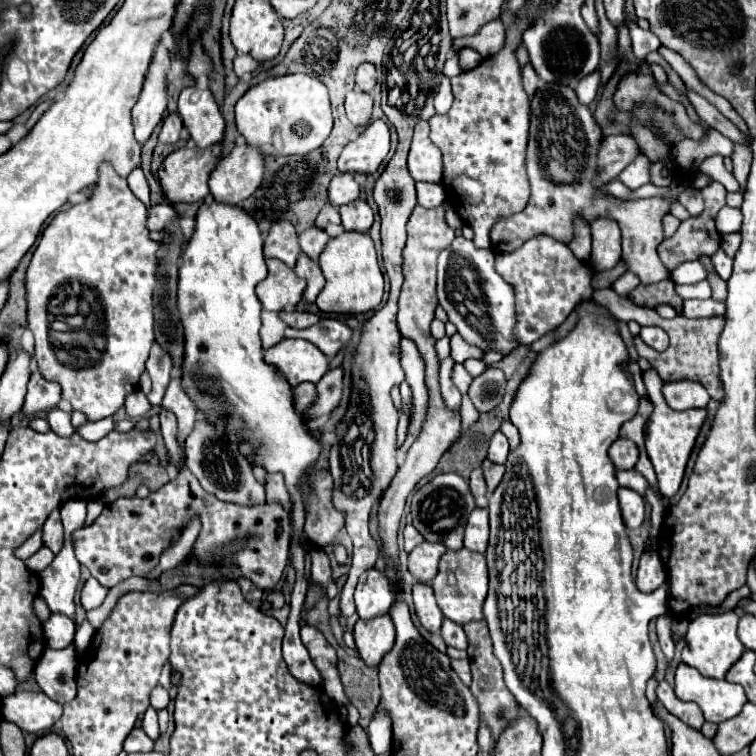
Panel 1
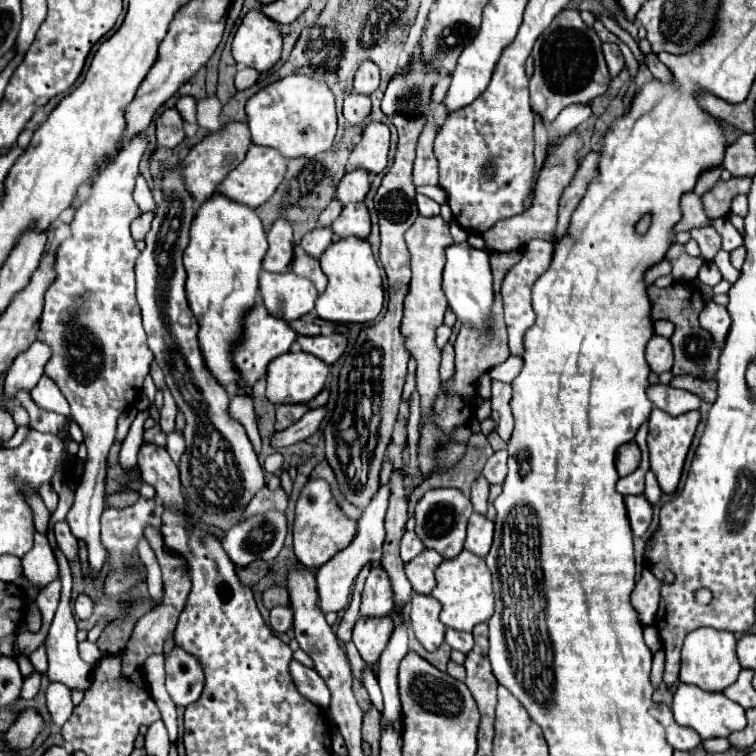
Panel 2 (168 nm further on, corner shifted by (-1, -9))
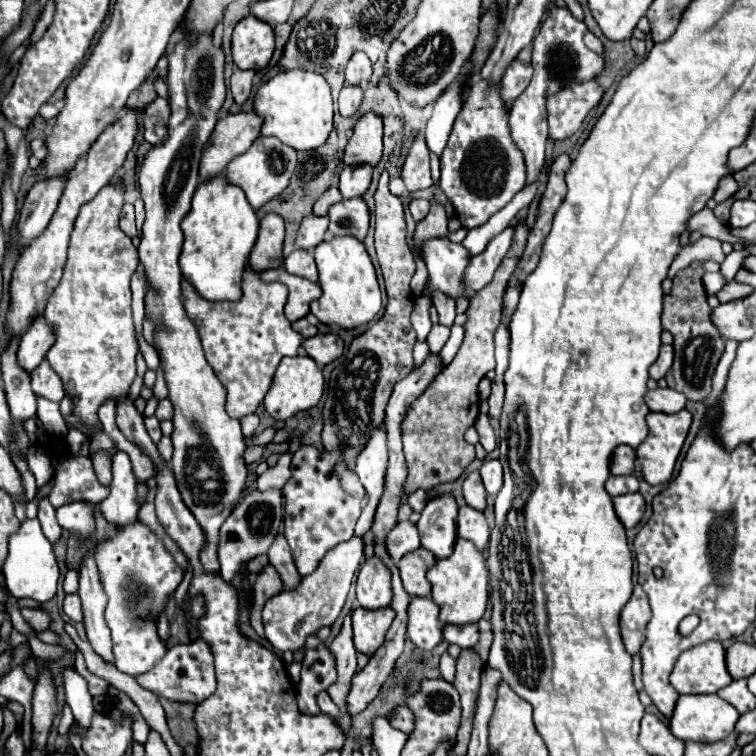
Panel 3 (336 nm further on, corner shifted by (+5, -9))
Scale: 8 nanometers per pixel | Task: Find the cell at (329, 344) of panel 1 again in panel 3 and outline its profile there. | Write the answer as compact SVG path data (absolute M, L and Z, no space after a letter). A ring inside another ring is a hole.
M333 333L309 337L303 341L301 347L319 367L333 363L335 359L339 359L343 355L343 341L339 335L333 335Z

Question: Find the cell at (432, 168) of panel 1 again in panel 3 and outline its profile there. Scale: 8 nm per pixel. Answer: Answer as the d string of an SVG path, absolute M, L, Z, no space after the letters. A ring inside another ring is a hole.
M423 139L415 141L413 147L407 153L401 179L407 187L407 191L419 191L433 185L431 171L429 171L429 151Z

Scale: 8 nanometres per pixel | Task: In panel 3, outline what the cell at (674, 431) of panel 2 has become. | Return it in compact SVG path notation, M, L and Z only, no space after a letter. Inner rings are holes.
M687 409L667 415L667 413L649 413L647 415L647 425L649 425L649 435L641 441L637 447L637 459L641 463L641 475L649 485L663 485L671 479L675 461L683 449L685 437L691 427L691 413Z

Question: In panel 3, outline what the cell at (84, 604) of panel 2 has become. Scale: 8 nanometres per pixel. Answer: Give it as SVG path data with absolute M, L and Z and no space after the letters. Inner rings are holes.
M77 593L65 597L65 601L63 601L63 611L65 611L65 615L67 615L71 621L81 621L81 619L83 619L83 615L81 615L81 599L79 599Z

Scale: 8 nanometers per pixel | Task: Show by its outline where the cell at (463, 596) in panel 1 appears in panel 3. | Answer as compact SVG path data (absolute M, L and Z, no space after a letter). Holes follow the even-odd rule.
M457 539L453 553L445 559L437 559L437 563L427 571L427 579L431 577L433 593L431 599L441 607L439 619L443 625L467 625L477 623L487 607L489 599L489 573L485 565L485 557L477 547L467 539Z

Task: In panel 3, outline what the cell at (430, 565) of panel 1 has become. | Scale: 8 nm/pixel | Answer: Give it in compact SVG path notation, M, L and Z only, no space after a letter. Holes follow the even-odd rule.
M419 547L407 555L403 555L397 563L397 569L401 573L401 581L405 591L411 597L429 597L431 595L431 583L427 581L425 573L433 567L435 557L431 551Z

